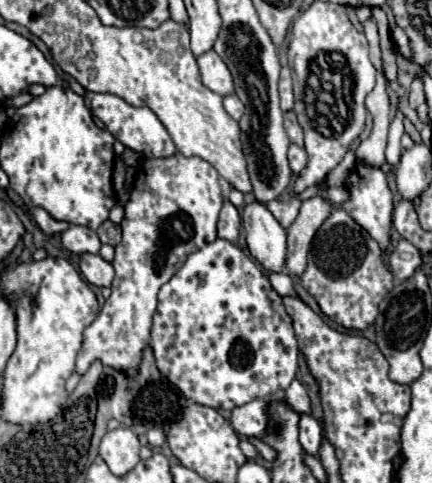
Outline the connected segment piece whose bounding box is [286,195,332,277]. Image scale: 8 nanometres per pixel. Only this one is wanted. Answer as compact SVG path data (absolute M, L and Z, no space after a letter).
M312 197L302 201L300 213L296 221L288 229L288 257L286 257L286 269L290 275L300 277L306 269L306 255L308 247L312 243L314 233L318 227L328 219L332 213L332 203L326 197Z

